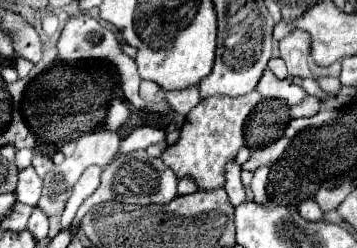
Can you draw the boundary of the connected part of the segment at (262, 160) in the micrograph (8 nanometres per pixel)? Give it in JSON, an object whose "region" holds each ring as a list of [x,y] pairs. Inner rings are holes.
{"region":[[[279,138],[271,146],[265,146],[261,150],[255,150],[251,154],[251,158],[241,166],[241,170],[255,170],[255,168],[259,168],[263,164],[273,164],[285,152],[287,146],[289,146],[289,140],[287,138]]]}

